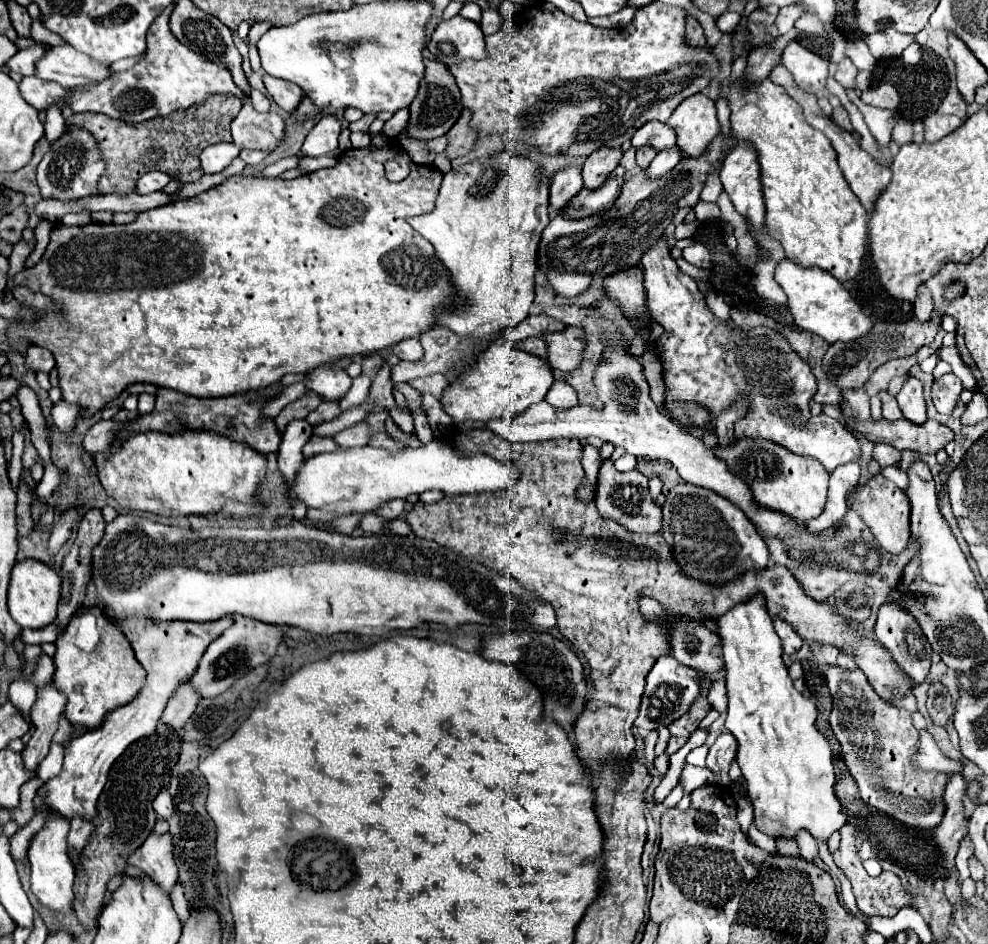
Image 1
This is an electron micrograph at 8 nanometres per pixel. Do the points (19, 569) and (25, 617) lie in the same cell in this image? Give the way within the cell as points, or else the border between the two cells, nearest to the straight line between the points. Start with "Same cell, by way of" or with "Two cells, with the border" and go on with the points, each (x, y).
Same cell, by way of (27, 601), (19, 611)

